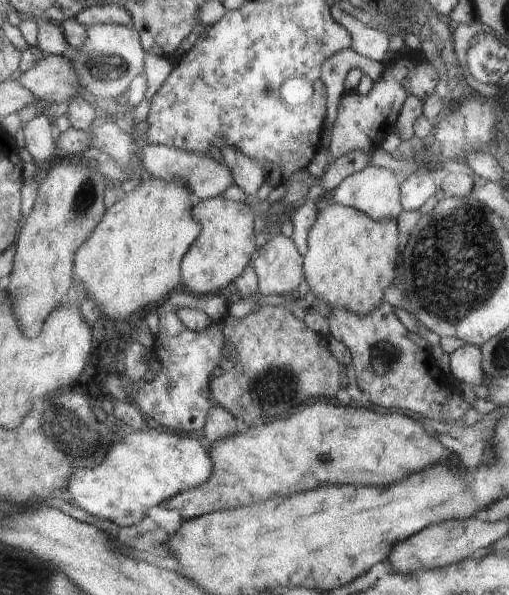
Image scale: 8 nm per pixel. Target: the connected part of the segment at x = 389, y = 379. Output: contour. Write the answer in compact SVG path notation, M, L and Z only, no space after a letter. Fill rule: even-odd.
M383 302L373 313L368 316L359 316L343 308L333 308L327 313L330 325L330 334L341 341L351 352L353 382L364 392L369 393L370 401L375 405L381 405L385 409L403 409L411 411L411 415L444 421L446 418L461 421L461 417L472 406L461 397L461 389L457 387L449 375L445 375L438 368L433 353L427 353L425 349L417 347L412 339L411 333L397 317L395 309L389 302Z

